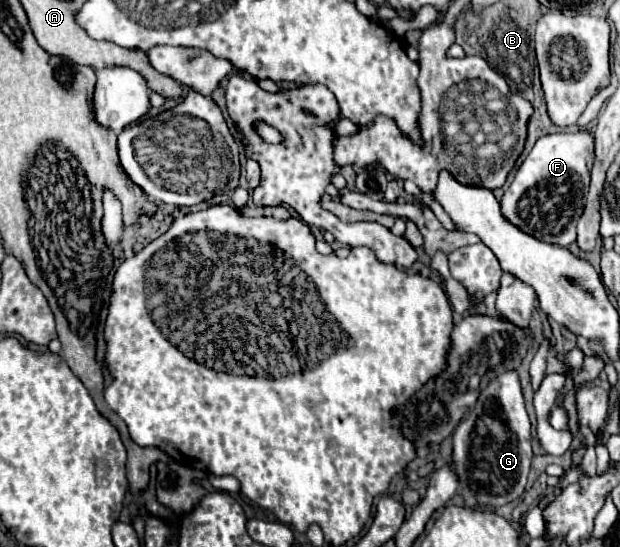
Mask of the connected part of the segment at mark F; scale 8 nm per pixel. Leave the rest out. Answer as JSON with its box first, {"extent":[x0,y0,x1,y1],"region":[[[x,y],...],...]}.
{"extent":[502,129,592,245],"region":[[[586,129],[540,137],[502,195],[504,217],[536,239],[554,245],[572,245],[576,241],[576,223],[584,211],[584,197],[588,197],[592,153],[592,131]]]}

